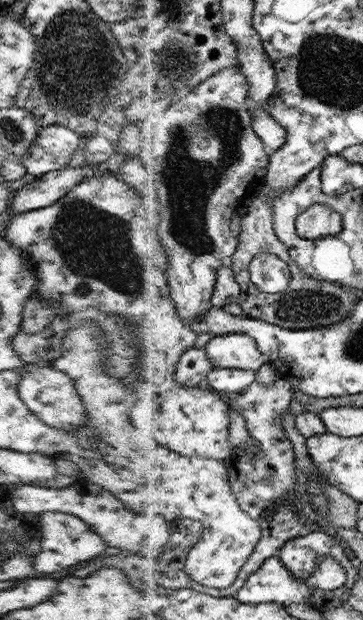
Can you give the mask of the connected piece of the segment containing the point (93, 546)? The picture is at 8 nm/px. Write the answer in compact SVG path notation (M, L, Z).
M47 511L39 515L40 530L42 531L42 550L34 559L33 573L43 576L57 573L61 569L67 571L68 567L77 563L91 561L93 557L101 555L109 549L106 541L82 519L76 515L63 512Z

